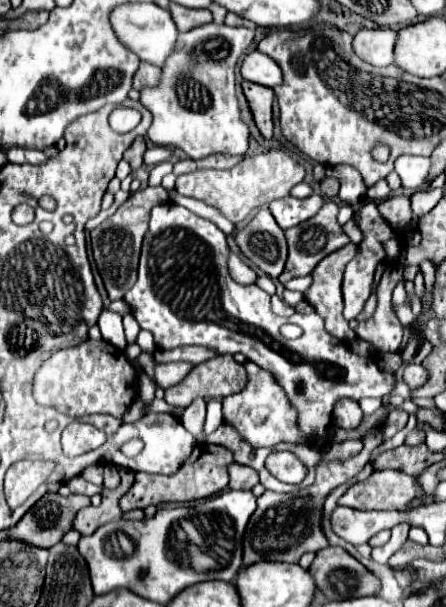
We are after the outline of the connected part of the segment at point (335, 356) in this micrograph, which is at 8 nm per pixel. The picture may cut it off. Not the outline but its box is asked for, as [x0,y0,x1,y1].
[124,202,396,490]

